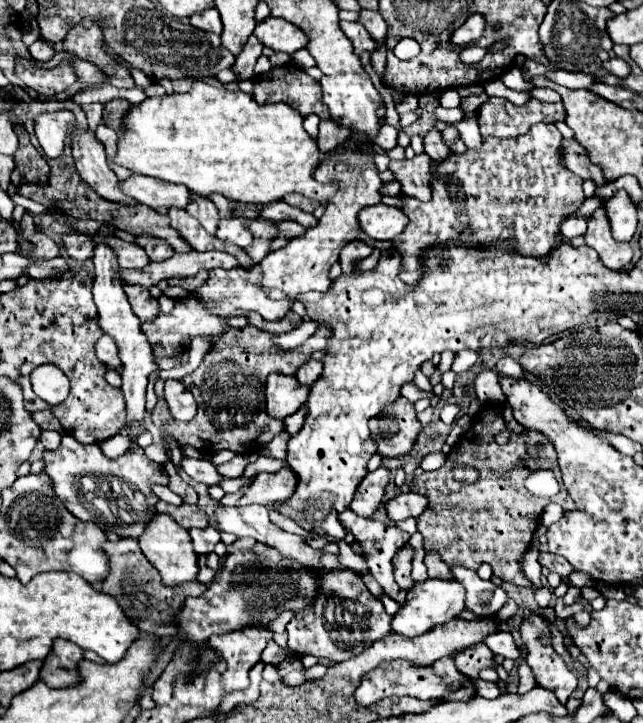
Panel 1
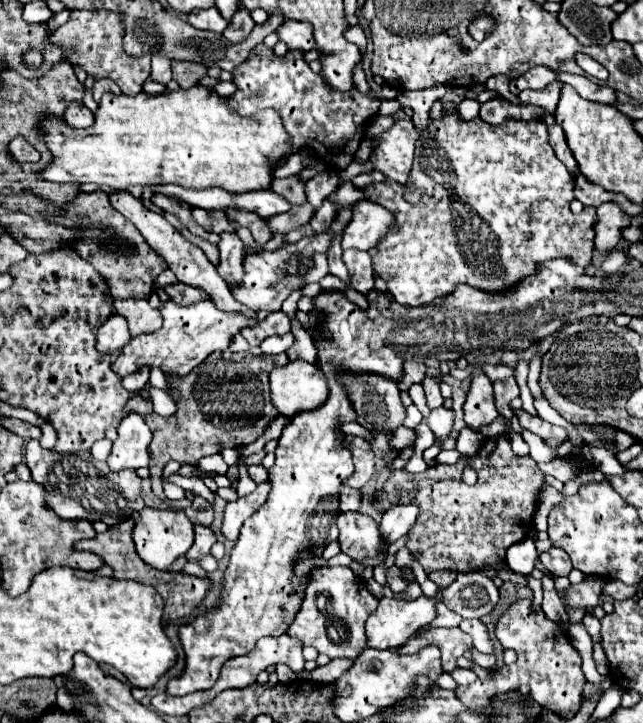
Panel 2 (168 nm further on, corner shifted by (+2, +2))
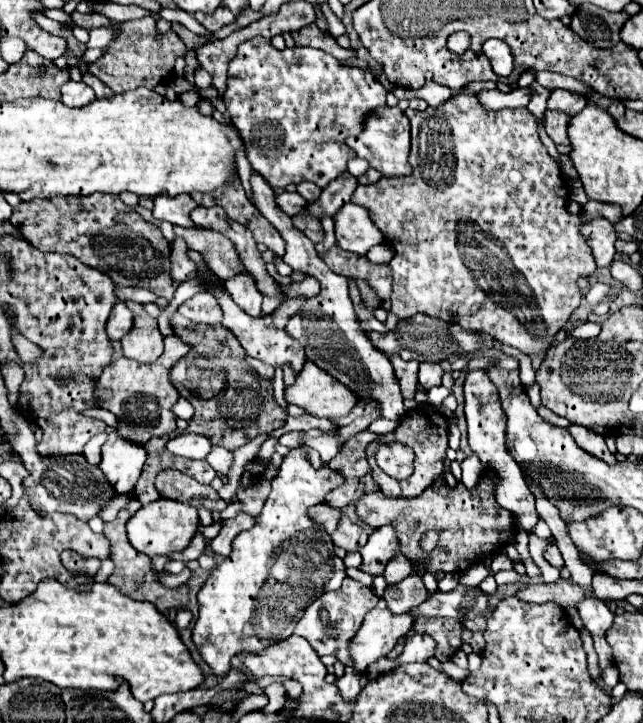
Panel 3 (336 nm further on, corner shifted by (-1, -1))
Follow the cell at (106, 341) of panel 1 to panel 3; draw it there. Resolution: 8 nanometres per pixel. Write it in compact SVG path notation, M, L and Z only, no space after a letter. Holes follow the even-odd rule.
M117 300L115 306L113 306L113 312L111 312L109 320L107 320L107 334L109 334L109 338L111 340L121 340L129 332L129 326L133 324L131 320L133 320L133 316L131 316L129 308L125 306L125 302Z

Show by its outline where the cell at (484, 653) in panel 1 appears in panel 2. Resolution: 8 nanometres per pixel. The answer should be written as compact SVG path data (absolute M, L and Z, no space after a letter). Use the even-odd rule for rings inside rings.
M434 629L428 633L430 645L436 645L442 651L442 667L446 673L452 673L458 665L458 657L462 657L466 651L470 651L472 639L462 629Z

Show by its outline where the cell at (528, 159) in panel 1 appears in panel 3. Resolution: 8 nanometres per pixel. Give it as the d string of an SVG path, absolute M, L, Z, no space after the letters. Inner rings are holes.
M455 94L451 96L447 102L443 102L437 108L427 108L423 112L419 110L405 110L405 116L411 122L411 166L413 166L413 174L405 176L405 178L381 178L377 184L369 184L369 186L357 186L357 190L351 196L351 202L357 206L363 206L369 210L371 220L375 222L375 226L383 232L385 240L393 246L395 256L389 262L391 270L393 270L393 292L391 292L391 312L399 318L399 320L409 320L415 314L425 314L431 318L439 318L445 320L449 324L459 324L463 330L471 330L471 332L479 332L479 334L489 334L517 350L521 350L523 354L531 356L535 352L545 352L549 348L549 344L553 342L555 334L565 326L565 322L569 320L569 316L573 314L573 310L577 310L581 306L583 294L577 286L577 280L581 276L593 276L597 266L595 260L591 256L589 246L585 244L585 238L579 234L579 228L593 220L593 218L604 217L615 223L623 218L621 208L616 204L605 204L594 200L588 200L583 206L581 214L569 214L567 212L567 202L569 202L569 190L567 184L561 176L559 166L555 164L555 160L547 154L545 146L539 140L537 134L537 122L533 118L533 114L527 108L503 108L503 110L489 110L485 106L481 106L481 102L477 100L477 96L467 96L467 94Z

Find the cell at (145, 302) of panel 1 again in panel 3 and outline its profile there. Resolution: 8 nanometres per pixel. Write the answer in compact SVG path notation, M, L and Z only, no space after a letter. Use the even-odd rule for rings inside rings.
M127 302L127 308L133 312L133 328L125 338L121 338L123 354L137 362L151 364L163 352L163 336L157 328L157 320L151 318L137 302Z

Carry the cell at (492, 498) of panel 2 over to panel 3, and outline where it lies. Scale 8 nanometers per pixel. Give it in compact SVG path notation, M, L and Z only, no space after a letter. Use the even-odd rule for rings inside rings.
M443 476L437 478L433 486L429 486L421 496L415 498L391 498L385 496L383 492L363 494L355 502L355 510L359 520L371 528L381 528L391 524L397 534L399 548L405 556L409 556L409 560L419 558L419 538L425 532L429 530L439 532L439 546L431 552L427 564L427 570L433 574L439 570L457 572L457 574L465 572L471 564L479 562L483 556L499 554L499 550L505 548L505 544L513 538L515 532L513 516L505 508L497 506L493 498L485 496L483 492L471 494L471 490L465 490L459 482L455 486L449 486ZM441 548L447 548L449 554L441 552Z

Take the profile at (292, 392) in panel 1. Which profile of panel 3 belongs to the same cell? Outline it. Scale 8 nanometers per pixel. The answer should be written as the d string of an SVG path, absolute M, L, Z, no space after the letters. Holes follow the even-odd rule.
M305 362L293 386L285 388L285 400L319 418L343 418L357 404L357 396L341 382L325 374L313 362Z

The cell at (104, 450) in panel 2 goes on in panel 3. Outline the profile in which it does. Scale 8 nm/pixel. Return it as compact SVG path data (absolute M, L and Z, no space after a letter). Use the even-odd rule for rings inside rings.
M101 432L101 434L95 434L95 436L85 444L83 454L85 454L85 458L87 458L89 464L97 464L97 462L99 462L99 458L101 458L101 446L105 444L105 440L107 440L107 434Z

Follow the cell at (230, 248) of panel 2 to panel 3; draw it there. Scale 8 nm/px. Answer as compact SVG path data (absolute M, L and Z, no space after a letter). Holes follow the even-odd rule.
M239 274L239 276L225 280L225 288L231 294L231 298L235 300L235 304L241 306L241 310L245 310L249 316L253 316L253 318L263 316L263 310L261 310L263 296L255 288L249 274Z

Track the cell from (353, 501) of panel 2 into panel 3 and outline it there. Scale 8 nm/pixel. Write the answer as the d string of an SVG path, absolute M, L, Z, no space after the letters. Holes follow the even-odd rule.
M317 504L313 508L309 508L309 516L313 516L315 522L319 522L319 526L327 532L327 534L333 534L335 526L337 526L337 516L341 516L343 512L341 510L335 510L335 508L329 508L327 504Z

